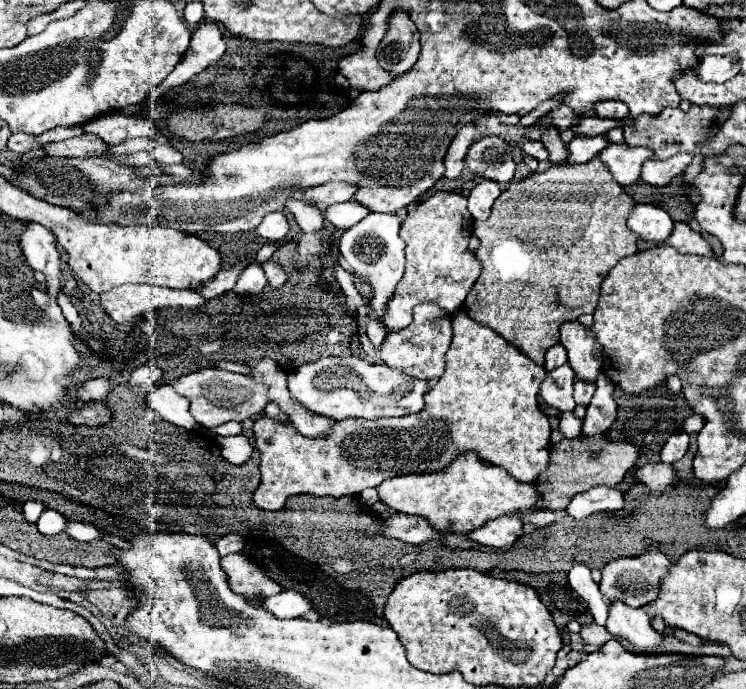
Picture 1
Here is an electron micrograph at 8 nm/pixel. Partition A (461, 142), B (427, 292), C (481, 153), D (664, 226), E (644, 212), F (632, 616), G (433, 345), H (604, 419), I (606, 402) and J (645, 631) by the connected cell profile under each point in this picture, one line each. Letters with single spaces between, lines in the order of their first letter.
A
B
C
D E
F J
G
H I

